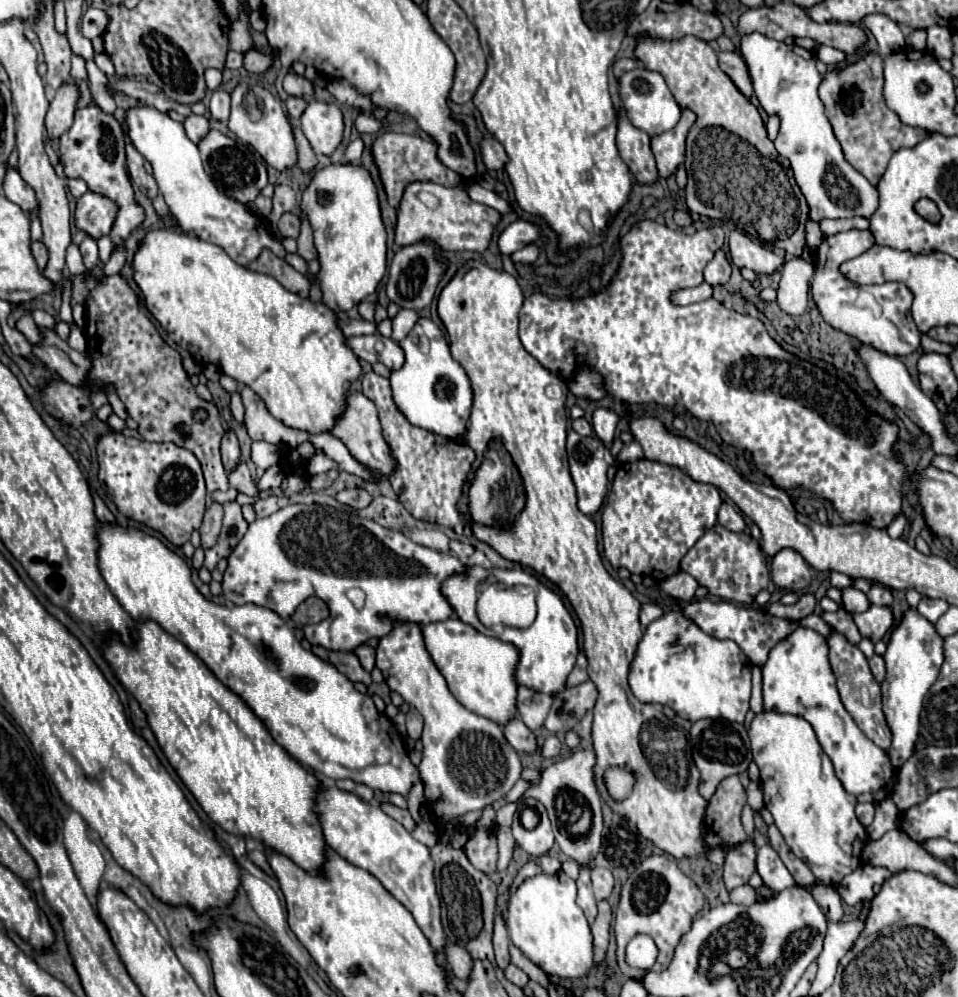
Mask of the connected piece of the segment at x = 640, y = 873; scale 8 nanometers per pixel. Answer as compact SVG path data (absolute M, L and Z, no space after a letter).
M652 855L652 857L644 859L634 869L634 873L628 877L628 881L622 885L622 897L620 897L620 905L616 911L614 935L616 935L616 945L618 945L616 959L618 959L620 971L626 977L636 979L636 981L640 981L644 975L644 971L632 969L624 961L624 949L628 945L628 941L638 933L646 933L656 941L658 959L656 959L652 971L664 971L672 961L678 941L690 931L692 921L702 907L704 907L702 891L698 889L698 885L690 877L686 877L678 869L676 861L672 861L664 855Z

